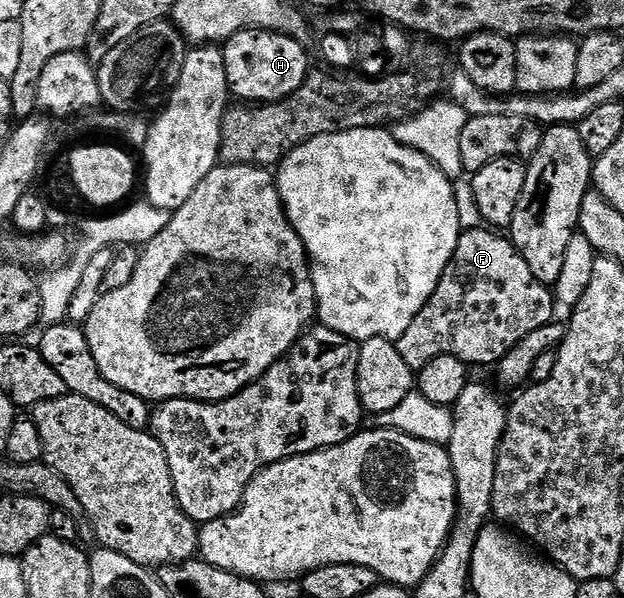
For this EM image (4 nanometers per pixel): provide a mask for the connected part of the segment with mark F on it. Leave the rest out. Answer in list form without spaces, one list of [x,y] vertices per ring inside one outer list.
[[[485,226],[470,228],[462,231],[455,254],[451,262],[447,262],[447,270],[443,270],[439,286],[435,286],[435,294],[431,294],[427,306],[415,314],[415,322],[407,326],[406,332],[395,343],[399,354],[403,354],[403,362],[407,362],[407,366],[414,370],[420,370],[427,366],[427,362],[431,362],[431,358],[440,356],[454,356],[466,366],[496,366],[507,350],[515,350],[515,346],[519,346],[519,342],[523,342],[531,330],[554,323],[553,308],[555,296],[550,285],[539,282],[539,278],[531,274],[531,266],[527,266],[512,239]]]

